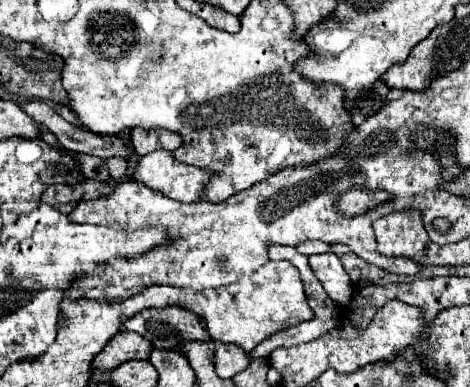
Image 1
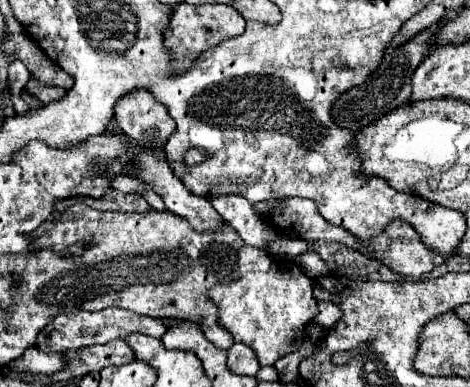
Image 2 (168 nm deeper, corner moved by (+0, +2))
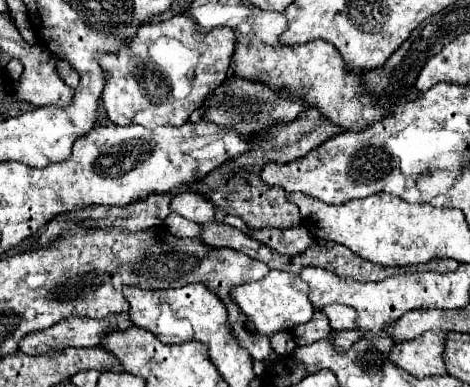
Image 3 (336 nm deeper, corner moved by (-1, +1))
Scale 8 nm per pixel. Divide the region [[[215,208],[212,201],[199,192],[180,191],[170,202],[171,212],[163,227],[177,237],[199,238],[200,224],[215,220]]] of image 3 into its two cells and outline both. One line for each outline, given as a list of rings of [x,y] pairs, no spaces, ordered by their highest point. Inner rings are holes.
[[[183,190],[176,193],[170,202],[170,210],[197,224],[215,220],[215,208],[210,199],[199,192]]]
[[[172,211],[164,220],[163,227],[170,231],[172,235],[181,238],[199,238],[200,235],[200,224],[189,221],[185,217]]]

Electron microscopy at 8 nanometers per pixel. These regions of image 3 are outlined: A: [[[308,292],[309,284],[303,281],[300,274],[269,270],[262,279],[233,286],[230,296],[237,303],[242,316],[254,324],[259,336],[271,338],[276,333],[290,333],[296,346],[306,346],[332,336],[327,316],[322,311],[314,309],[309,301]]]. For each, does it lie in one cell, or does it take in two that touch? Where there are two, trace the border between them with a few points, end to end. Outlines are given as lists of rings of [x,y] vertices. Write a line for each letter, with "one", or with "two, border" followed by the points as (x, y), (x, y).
A: two, border (315, 309), (309, 320), (297, 324), (290, 332)

